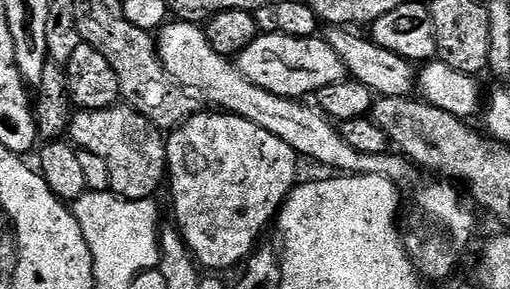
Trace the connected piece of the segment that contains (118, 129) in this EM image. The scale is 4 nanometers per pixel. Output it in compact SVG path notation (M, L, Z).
M126 104L72 113L69 138L80 151L88 150L105 160L109 170L110 193L121 198L155 198L159 185L162 182L164 185L168 177L167 140L164 131Z

